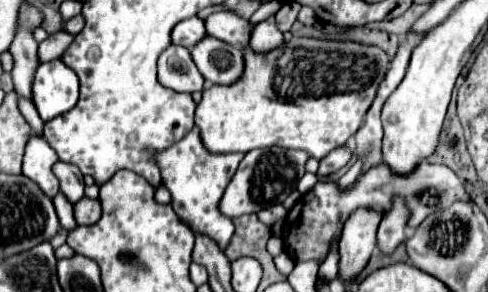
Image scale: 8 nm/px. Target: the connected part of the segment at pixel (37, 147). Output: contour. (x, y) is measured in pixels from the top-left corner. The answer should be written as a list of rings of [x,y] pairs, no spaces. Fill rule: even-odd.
[[[31,135],[23,155],[23,175],[35,181],[49,197],[59,193],[59,181],[53,173],[53,165],[59,161],[55,149],[41,137]]]

